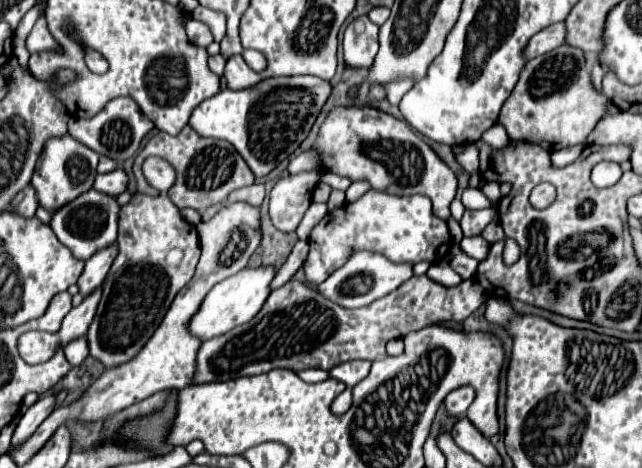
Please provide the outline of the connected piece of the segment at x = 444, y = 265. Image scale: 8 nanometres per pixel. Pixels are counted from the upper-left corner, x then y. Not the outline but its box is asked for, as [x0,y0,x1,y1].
[426,262,462,286]

